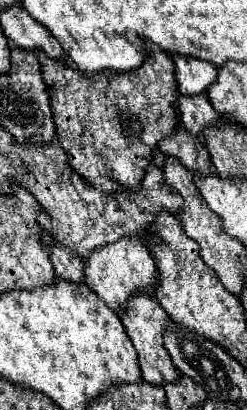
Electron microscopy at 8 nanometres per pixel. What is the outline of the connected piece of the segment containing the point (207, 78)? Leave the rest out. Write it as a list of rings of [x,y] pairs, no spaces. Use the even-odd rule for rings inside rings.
[[[172,54],[172,60],[174,60],[174,66],[176,66],[174,76],[176,76],[176,82],[178,82],[178,90],[186,96],[206,92],[206,88],[216,78],[214,66],[206,60],[192,58],[192,56],[178,56],[178,54]]]

